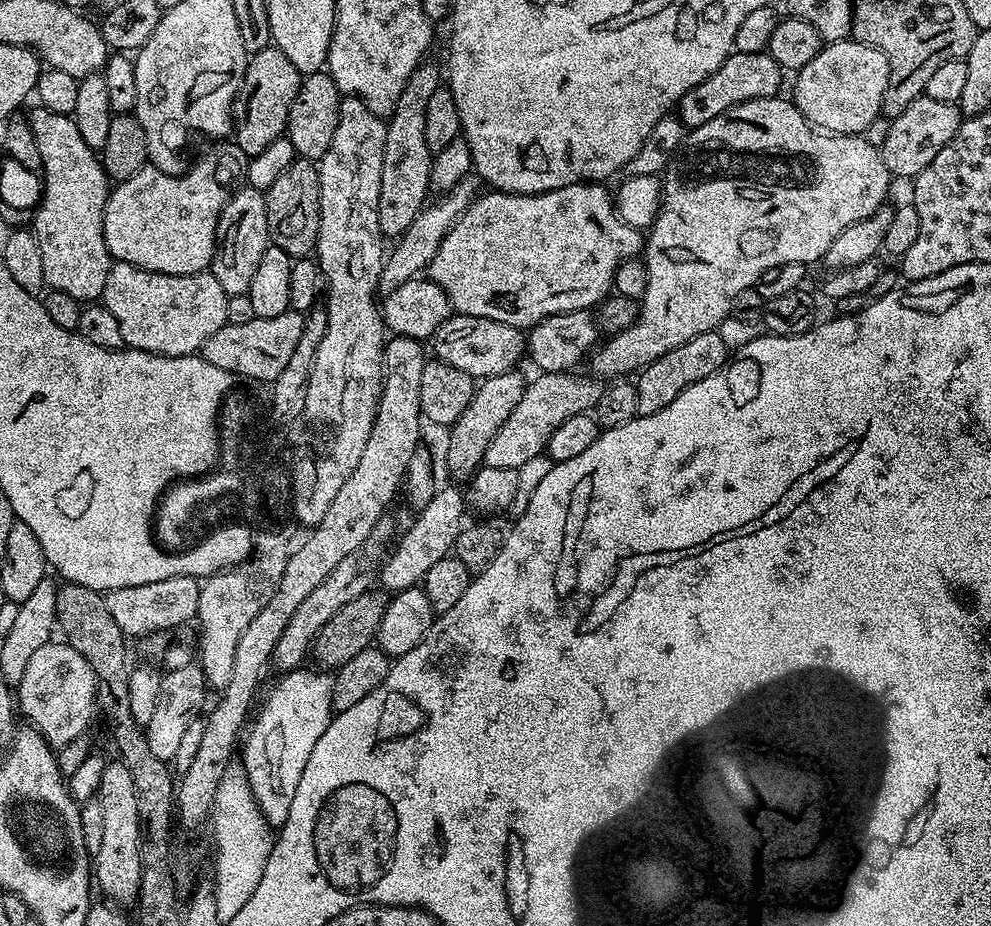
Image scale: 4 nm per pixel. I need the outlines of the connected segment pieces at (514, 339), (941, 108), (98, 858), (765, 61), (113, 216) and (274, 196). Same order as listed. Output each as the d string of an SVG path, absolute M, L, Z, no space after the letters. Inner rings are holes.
M453 314L448 317L430 341L435 359L454 366L474 378L506 374L517 367L516 364L526 356L526 336L514 326L506 326L506 322L494 322L494 318L478 318L477 316L461 316Z
M920 96L902 114L891 117L892 125L890 134L886 134L886 142L880 148L880 157L886 162L889 173L893 177L908 176L914 178L930 162L934 162L934 157L942 151L942 146L958 134L962 123L962 113L959 103L937 102L935 98Z
M119 762L105 763L102 770L102 782L98 799L102 806L103 833L102 846L94 853L94 884L105 901L111 902L116 906L125 906L124 904L135 905L140 895L140 883L142 882L142 842L144 841L144 832L140 828L140 819L138 818L138 790L134 790L134 778L126 765Z
M767 50L754 54L733 51L732 55L726 58L726 62L722 62L722 66L718 66L718 70L714 70L714 74L706 78L706 82L698 82L694 90L690 90L680 99L678 119L685 129L697 128L710 122L710 118L718 118L718 114L742 102L777 95L781 91L780 83L784 79L785 73L778 66L778 62L770 58Z
M235 142L209 144L212 145L201 154L200 161L182 176L166 174L149 162L138 174L130 174L130 178L119 181L109 191L104 211L104 241L113 261L175 276L211 269L220 215L229 196L245 179L250 158Z
M297 158L264 193L266 202L266 222L268 239L286 254L294 258L304 258L316 247L320 233L320 170L311 160Z

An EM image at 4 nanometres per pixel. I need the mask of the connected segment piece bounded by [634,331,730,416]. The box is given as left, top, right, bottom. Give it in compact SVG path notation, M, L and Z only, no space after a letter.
M719 331L698 334L690 338L682 346L662 354L654 362L650 362L646 367L640 369L635 377L634 383L638 394L637 416L649 416L658 414L658 410L666 410L686 386L694 386L694 382L702 382L702 378L710 378L719 368L724 367L730 359L730 350L726 342L722 342Z

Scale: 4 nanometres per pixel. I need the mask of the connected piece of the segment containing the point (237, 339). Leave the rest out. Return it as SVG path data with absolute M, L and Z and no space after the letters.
M287 311L278 314L278 318L256 318L250 322L223 324L210 338L206 338L202 355L206 362L219 366L221 370L242 374L253 382L271 382L286 370L298 342L302 338L305 313Z

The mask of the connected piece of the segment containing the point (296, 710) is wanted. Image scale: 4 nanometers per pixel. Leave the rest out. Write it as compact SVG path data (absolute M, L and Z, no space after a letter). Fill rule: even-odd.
M297 670L279 677L280 681L269 694L264 709L251 723L248 741L246 736L242 744L242 756L244 752L246 760L242 767L248 774L260 813L273 826L286 822L290 802L294 802L294 790L298 790L302 770L306 770L306 762L310 759L310 750L314 750L314 742L326 734L326 726L334 715L332 676L324 670L304 671Z

